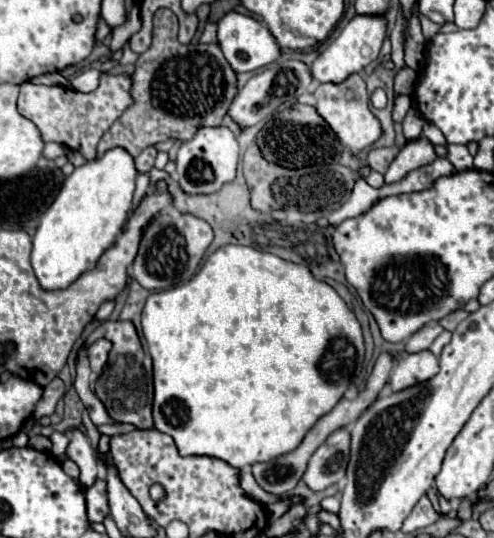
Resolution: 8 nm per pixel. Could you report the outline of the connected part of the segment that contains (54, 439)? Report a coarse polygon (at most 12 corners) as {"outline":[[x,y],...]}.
{"outline":[[53,431],[49,439],[53,443],[53,455],[59,460],[67,459],[65,447],[67,435]]}

